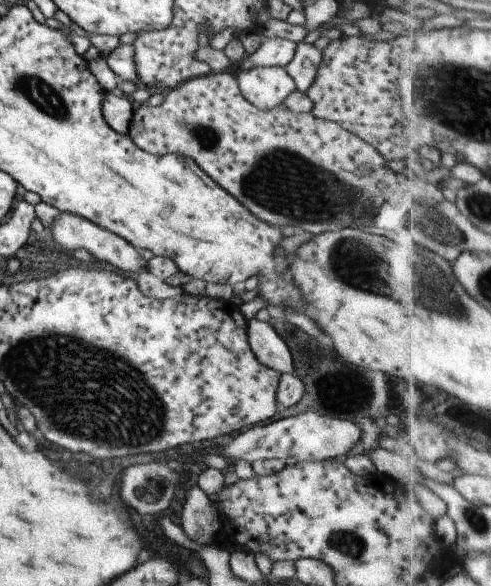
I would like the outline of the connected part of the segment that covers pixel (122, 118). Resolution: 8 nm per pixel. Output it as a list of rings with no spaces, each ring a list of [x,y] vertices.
[[[106,91],[104,94],[101,102],[101,113],[106,124],[116,134],[127,135],[135,103],[124,94],[120,97],[114,96],[110,91]]]

